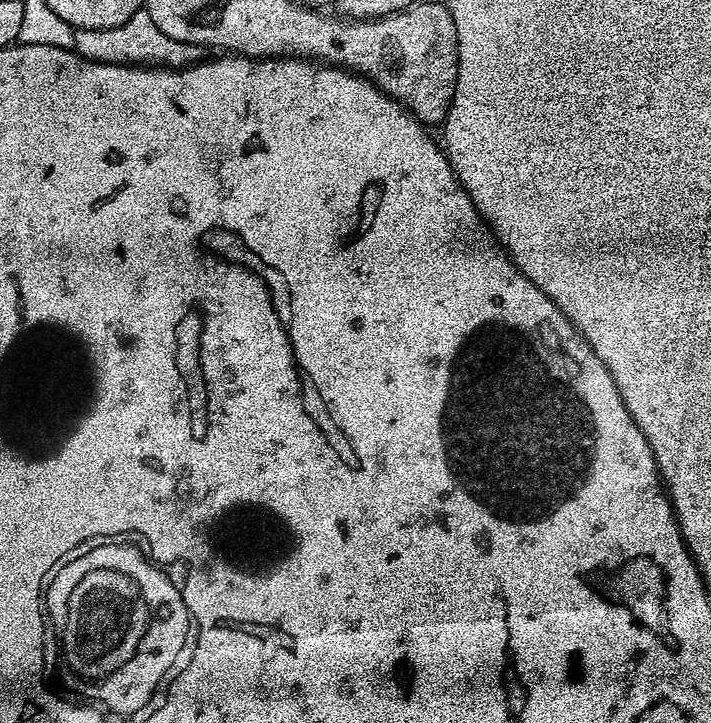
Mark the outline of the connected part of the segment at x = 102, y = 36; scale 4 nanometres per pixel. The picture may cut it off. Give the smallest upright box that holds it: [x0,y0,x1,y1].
[72,10,202,70]

